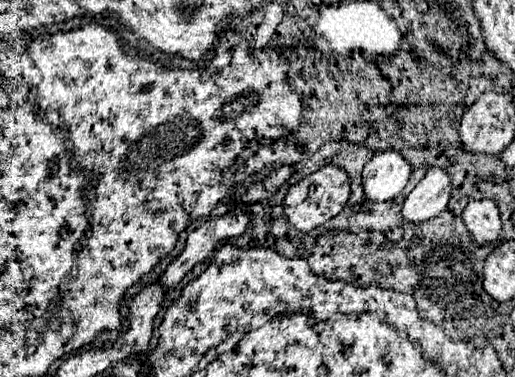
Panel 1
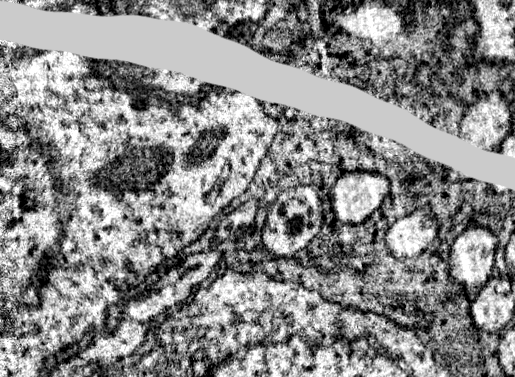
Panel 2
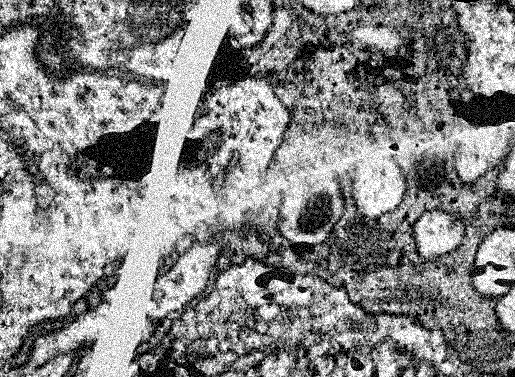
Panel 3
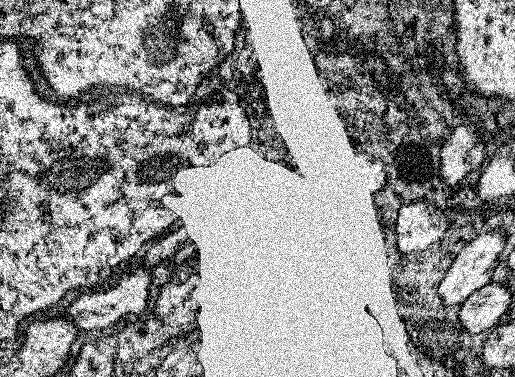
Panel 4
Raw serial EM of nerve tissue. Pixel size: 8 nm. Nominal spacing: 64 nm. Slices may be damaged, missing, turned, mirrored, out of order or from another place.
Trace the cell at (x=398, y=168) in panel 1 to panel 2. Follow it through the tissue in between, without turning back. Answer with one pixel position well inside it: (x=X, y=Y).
(x=356, y=196)

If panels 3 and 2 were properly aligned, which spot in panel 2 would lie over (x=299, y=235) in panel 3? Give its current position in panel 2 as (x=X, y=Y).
(x=277, y=249)

